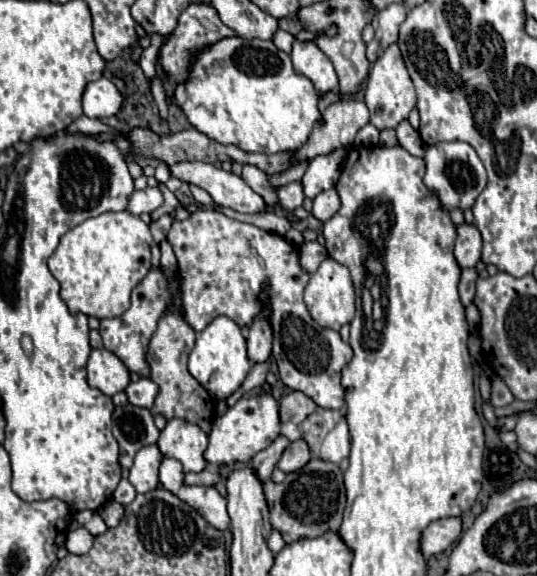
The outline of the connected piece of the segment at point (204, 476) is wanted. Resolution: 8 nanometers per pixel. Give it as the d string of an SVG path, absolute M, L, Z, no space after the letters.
M202 470L198 474L184 474L184 484L194 486L194 484L202 484L202 486L214 486L220 480L220 476L214 470Z

